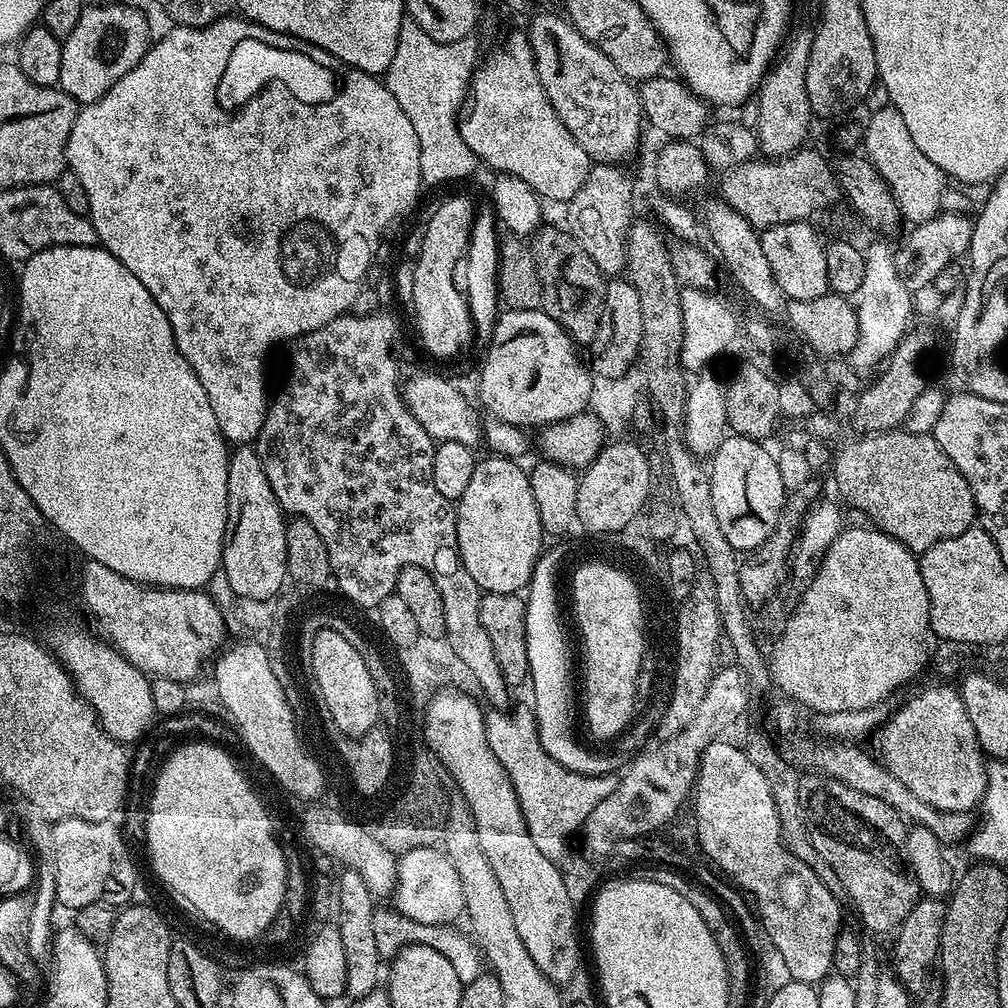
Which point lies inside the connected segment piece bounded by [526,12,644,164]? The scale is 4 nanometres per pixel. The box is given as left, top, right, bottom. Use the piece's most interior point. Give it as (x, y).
(601, 108)

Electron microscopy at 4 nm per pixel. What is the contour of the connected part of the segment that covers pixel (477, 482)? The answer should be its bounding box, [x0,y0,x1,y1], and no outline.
[454,454,546,593]

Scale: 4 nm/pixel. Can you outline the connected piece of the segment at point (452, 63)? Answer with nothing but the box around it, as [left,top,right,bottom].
[383,18,481,185]

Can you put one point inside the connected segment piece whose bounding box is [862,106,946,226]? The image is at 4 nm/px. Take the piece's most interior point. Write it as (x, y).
(917, 185)

